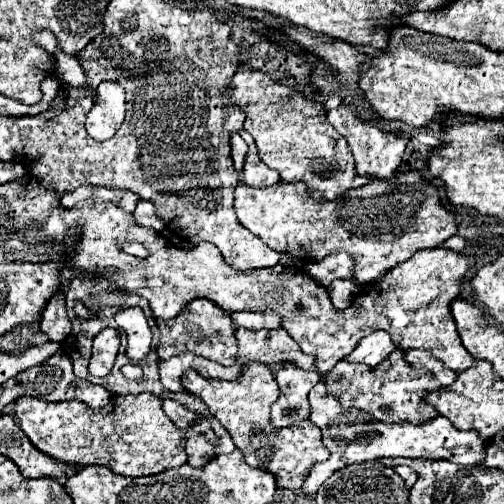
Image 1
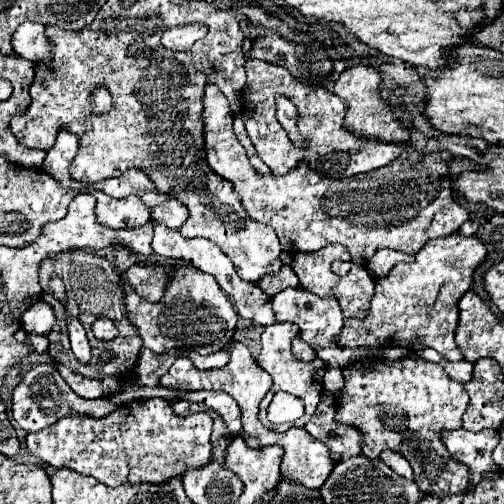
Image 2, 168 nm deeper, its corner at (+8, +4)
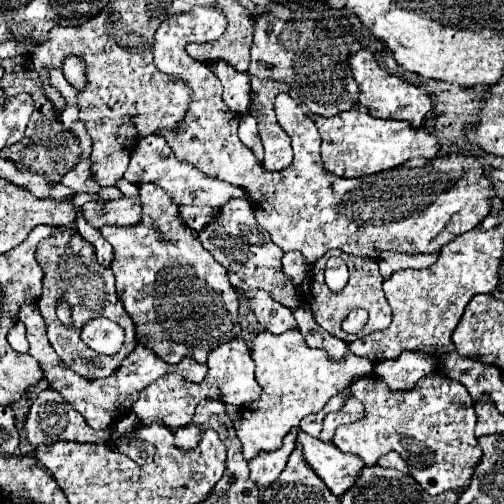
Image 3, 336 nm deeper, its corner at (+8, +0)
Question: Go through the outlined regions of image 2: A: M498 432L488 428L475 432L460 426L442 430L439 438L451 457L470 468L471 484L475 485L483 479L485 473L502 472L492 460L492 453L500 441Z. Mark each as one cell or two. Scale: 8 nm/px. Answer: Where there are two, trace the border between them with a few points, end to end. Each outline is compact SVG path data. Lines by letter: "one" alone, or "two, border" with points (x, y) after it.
A: one

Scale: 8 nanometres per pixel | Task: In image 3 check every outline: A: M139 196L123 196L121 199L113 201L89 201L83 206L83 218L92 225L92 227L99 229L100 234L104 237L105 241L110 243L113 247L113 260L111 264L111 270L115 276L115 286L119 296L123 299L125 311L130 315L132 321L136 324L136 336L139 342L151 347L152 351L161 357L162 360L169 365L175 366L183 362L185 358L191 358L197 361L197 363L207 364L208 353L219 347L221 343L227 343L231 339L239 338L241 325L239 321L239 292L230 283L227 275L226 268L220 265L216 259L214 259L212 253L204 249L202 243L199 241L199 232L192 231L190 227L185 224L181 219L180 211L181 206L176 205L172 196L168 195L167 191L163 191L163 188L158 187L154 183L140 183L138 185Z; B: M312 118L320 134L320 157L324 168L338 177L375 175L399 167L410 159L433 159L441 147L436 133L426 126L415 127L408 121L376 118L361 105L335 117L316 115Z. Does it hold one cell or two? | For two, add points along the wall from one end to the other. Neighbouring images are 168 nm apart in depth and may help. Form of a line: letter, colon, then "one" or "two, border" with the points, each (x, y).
A: two, border (139, 196), (140, 217), (137, 222), (127, 226), (104, 223), (98, 228)
B: one

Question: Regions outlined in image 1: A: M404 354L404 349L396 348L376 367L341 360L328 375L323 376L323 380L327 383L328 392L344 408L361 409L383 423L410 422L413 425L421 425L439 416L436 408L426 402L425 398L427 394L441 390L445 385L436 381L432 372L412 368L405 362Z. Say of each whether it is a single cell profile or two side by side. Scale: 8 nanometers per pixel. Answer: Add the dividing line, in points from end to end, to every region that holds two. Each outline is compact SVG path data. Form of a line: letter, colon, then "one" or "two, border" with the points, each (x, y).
A: one

